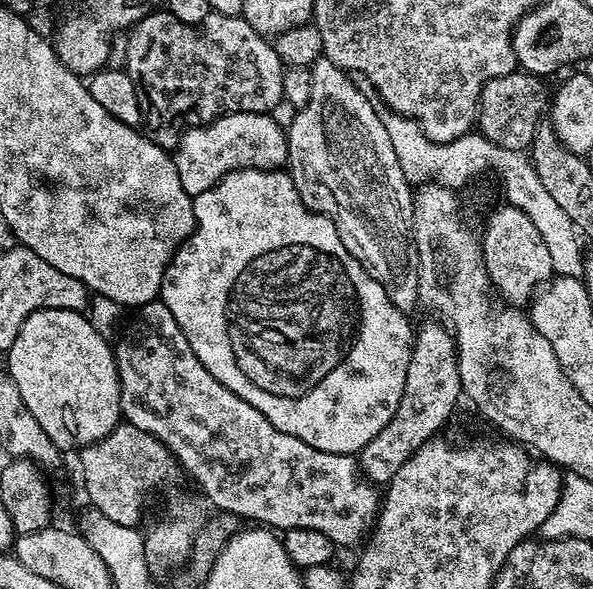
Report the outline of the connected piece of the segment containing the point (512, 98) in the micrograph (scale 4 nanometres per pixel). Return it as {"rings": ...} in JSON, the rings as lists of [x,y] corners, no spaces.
{"rings":[[[521,71],[494,77],[488,83],[484,83],[478,100],[476,122],[481,134],[500,147],[519,151],[529,150],[530,142],[534,139],[534,130],[538,128],[548,109],[546,84],[543,78]]]}

